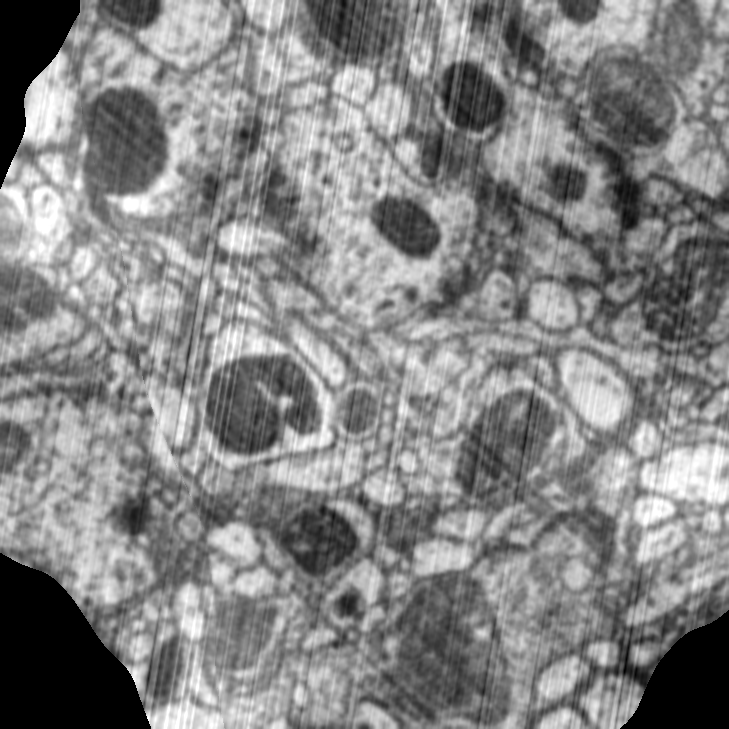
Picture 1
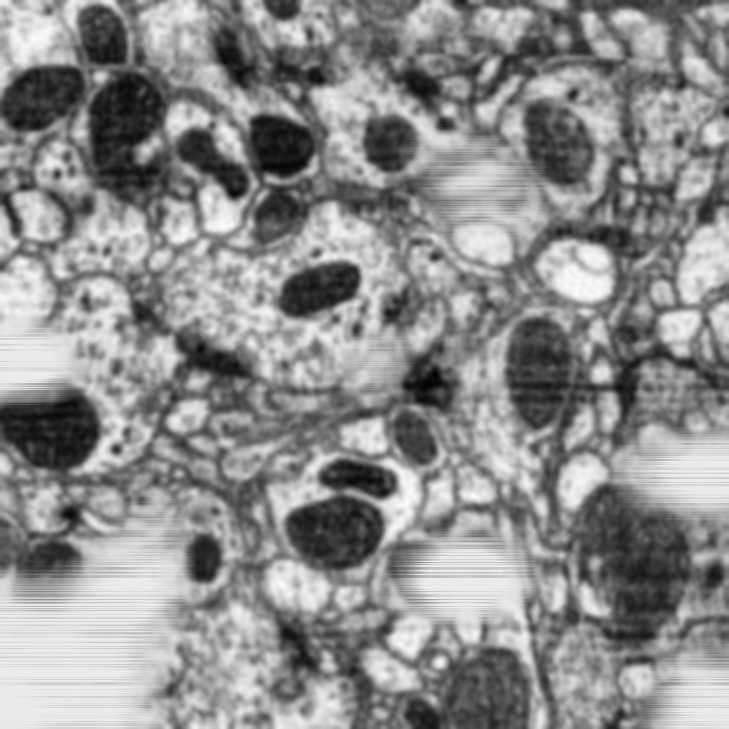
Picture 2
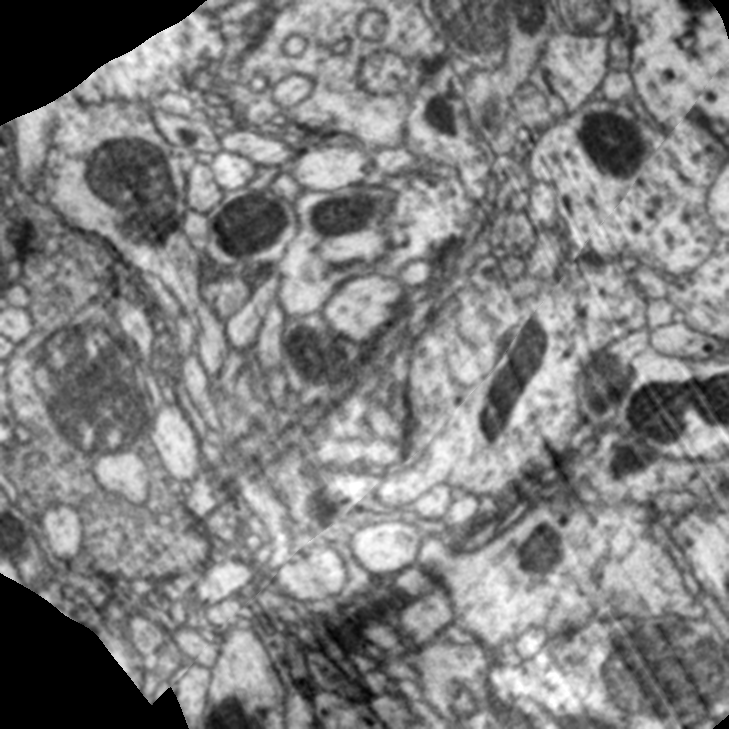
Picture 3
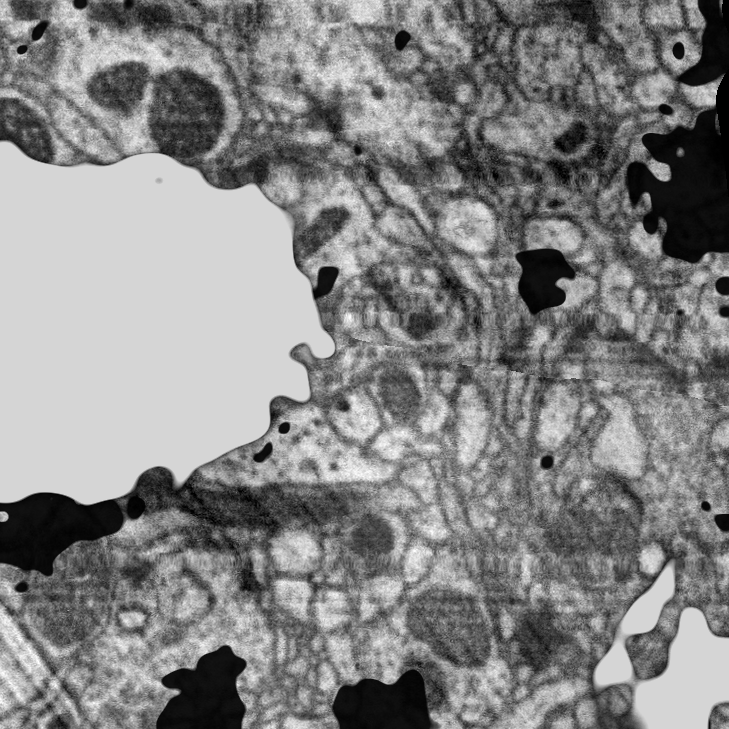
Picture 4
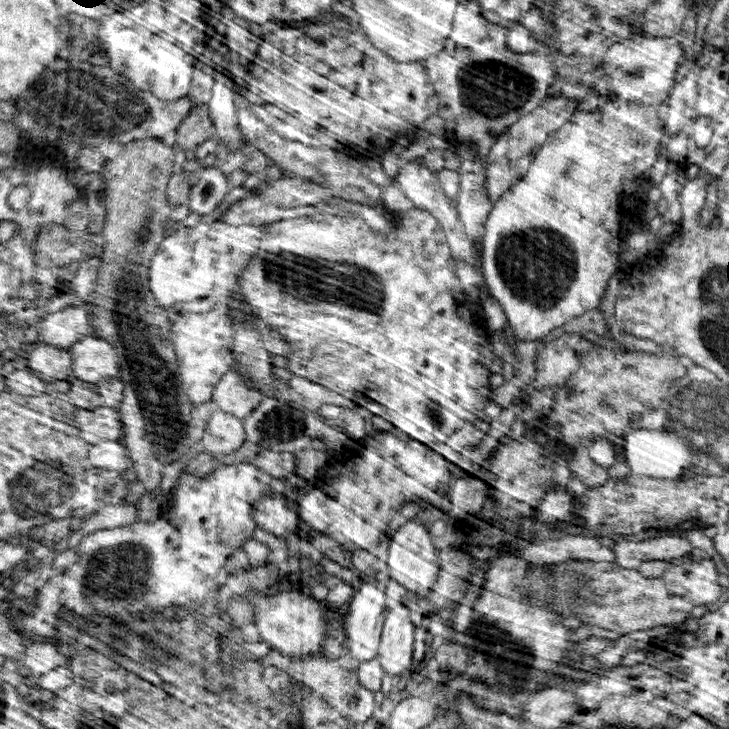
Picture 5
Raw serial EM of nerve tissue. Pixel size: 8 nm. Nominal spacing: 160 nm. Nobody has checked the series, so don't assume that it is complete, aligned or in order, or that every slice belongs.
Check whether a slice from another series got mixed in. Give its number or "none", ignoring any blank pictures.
none

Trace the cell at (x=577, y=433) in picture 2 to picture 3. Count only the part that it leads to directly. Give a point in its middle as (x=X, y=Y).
(x=201, y=501)

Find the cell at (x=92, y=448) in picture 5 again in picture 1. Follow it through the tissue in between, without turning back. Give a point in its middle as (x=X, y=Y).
(x=255, y=586)

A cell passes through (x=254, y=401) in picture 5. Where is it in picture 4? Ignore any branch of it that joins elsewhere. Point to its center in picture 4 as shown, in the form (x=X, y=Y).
(x=353, y=413)

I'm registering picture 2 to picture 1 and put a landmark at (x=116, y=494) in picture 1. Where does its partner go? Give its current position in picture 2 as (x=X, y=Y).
(x=261, y=665)

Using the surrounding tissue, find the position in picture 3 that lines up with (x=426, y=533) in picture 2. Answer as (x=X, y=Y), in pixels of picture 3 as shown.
(x=258, y=252)

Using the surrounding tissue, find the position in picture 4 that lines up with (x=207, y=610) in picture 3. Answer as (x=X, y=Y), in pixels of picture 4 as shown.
(x=619, y=282)

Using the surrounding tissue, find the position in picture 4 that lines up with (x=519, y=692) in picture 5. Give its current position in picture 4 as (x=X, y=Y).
(x=635, y=110)

